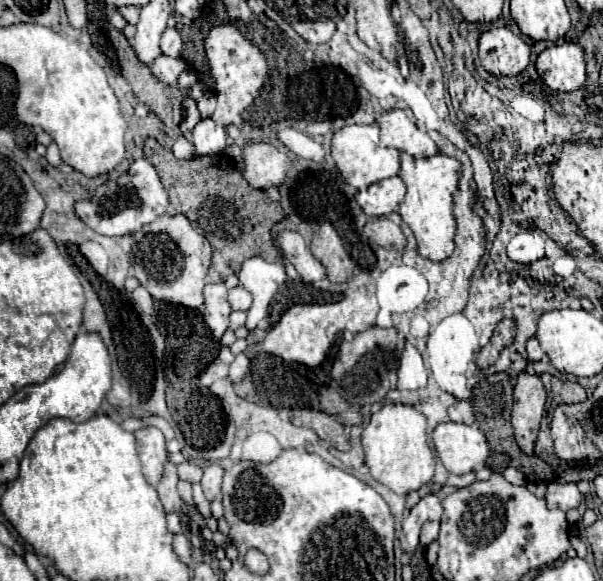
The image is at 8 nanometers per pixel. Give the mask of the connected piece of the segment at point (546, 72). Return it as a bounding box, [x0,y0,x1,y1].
[538,41,586,91]

